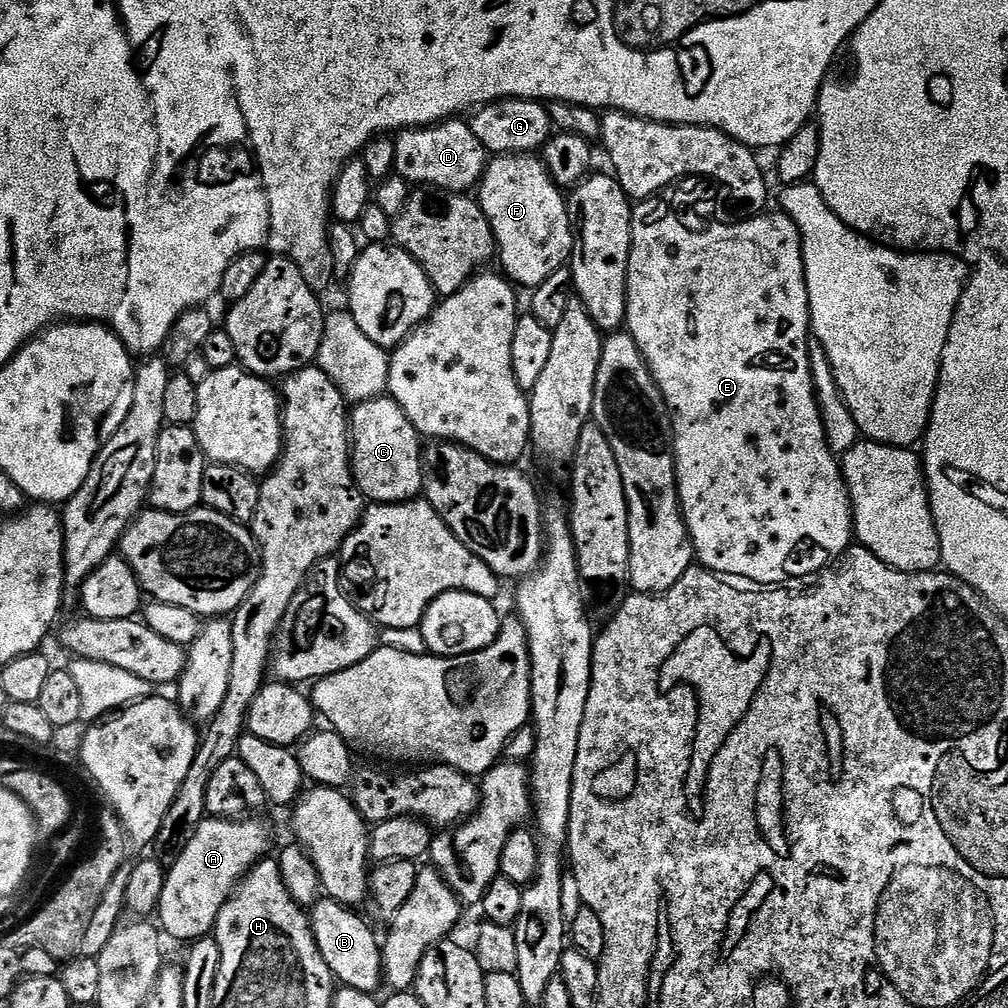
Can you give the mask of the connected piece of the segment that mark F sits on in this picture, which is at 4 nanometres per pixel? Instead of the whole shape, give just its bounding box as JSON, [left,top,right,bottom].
[478,154,574,290]

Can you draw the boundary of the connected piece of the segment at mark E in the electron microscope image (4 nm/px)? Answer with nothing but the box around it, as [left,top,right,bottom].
[626,178,854,586]

